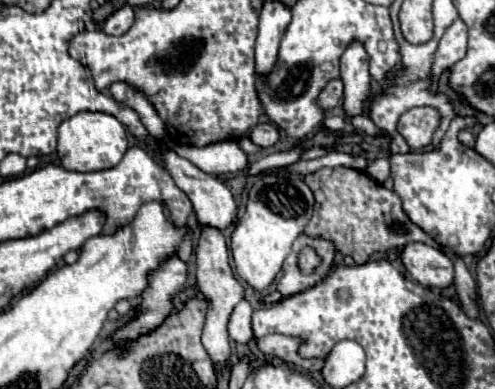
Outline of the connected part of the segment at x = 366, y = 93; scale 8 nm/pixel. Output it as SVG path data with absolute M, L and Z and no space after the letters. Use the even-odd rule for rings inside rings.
M354 40L340 56L340 78L344 82L344 110L348 116L362 114L366 100L370 98L370 72L368 52Z

